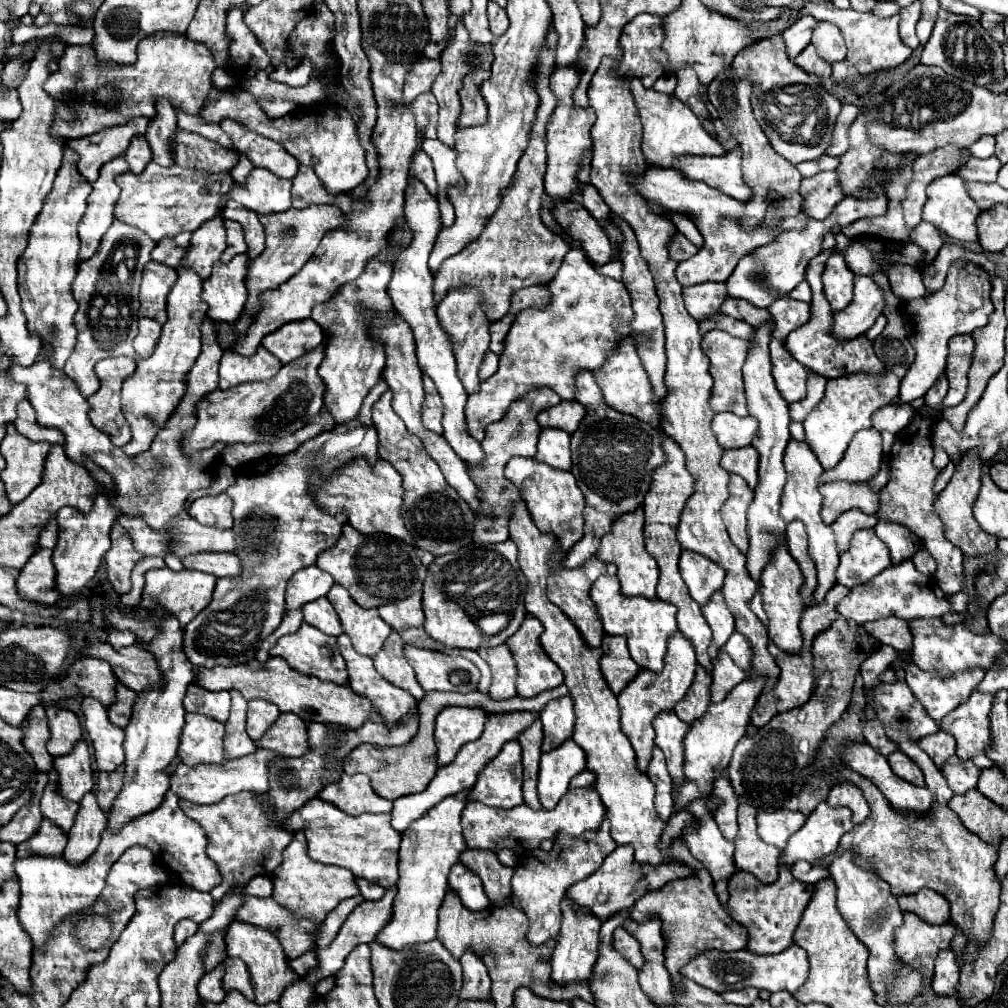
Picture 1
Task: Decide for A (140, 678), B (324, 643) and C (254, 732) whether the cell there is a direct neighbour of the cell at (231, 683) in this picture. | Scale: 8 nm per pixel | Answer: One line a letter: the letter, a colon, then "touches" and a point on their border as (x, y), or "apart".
A: apart
B: touches (304, 674)
C: touches (267, 701)

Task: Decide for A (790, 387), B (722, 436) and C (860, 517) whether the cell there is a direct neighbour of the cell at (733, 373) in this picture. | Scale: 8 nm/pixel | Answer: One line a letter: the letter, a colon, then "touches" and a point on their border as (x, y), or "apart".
A: apart
B: touches (732, 413)
C: apart

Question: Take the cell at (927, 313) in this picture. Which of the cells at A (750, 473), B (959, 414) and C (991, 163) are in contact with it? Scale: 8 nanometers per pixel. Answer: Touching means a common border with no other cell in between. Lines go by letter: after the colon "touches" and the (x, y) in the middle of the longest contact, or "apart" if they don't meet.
A: apart
B: touches (992, 305)
C: apart

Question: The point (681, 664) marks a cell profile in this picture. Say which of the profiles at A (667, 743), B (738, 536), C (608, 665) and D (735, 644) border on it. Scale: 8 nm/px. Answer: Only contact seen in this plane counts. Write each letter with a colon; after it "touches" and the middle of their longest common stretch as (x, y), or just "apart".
A: touches (653, 724)
B: apart
C: touches (628, 682)
D: apart

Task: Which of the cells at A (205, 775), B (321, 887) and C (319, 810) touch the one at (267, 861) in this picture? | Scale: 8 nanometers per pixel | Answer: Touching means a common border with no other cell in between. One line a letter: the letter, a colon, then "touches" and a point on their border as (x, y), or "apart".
A: touches (220, 800)
B: touches (282, 854)
C: touches (285, 828)

